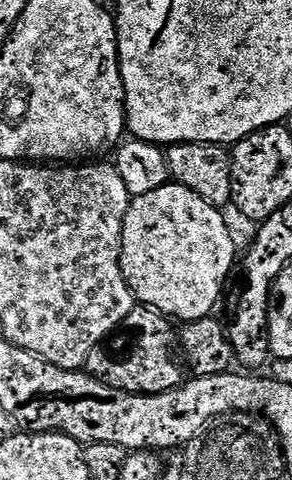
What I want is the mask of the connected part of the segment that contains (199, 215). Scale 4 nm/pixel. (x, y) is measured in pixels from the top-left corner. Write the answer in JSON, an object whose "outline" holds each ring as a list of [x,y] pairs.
{"outline":[[[168,184],[149,192],[140,198],[131,198],[127,207],[127,214],[123,217],[123,236],[119,243],[119,267],[123,270],[123,279],[127,281],[127,289],[133,295],[136,303],[144,302],[147,306],[152,306],[155,310],[160,310],[163,314],[168,314],[171,318],[180,318],[183,322],[198,324],[212,317],[211,309],[219,302],[219,293],[223,290],[223,281],[227,278],[227,273],[231,270],[231,265],[235,262],[235,242],[231,239],[231,230],[227,227],[227,222],[223,219],[224,211],[218,206],[210,206],[197,192],[193,192],[184,186]]]}

